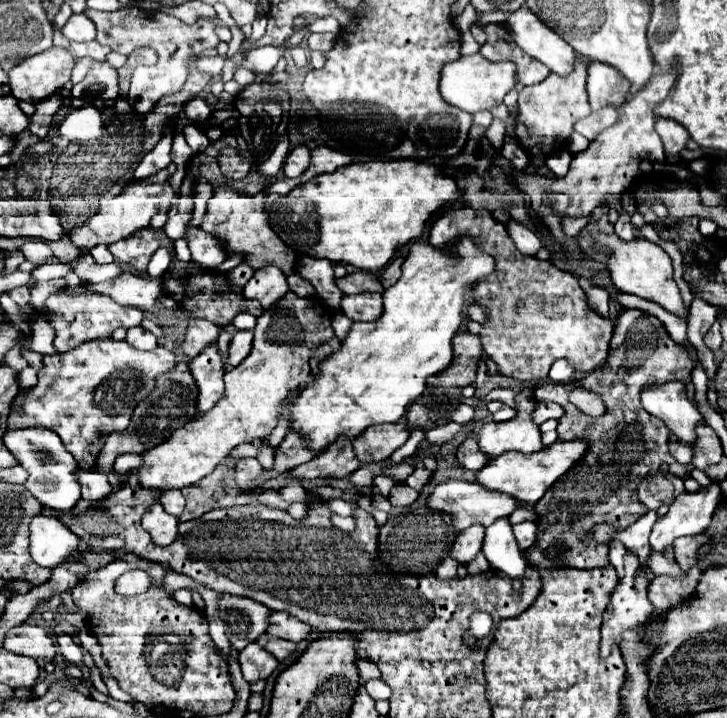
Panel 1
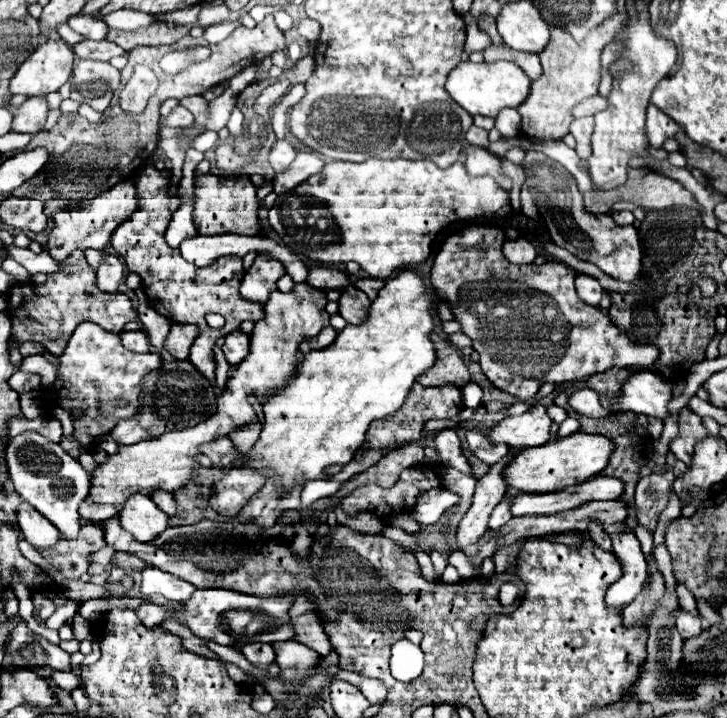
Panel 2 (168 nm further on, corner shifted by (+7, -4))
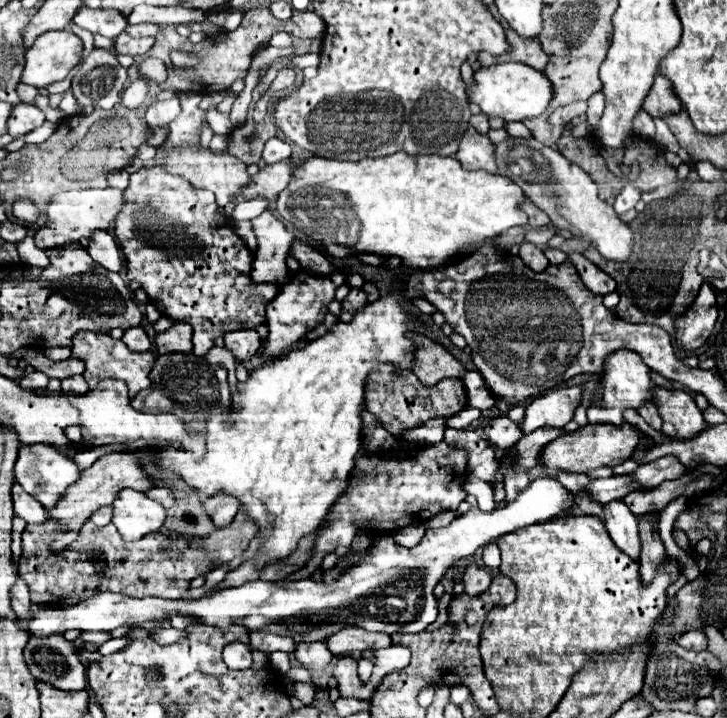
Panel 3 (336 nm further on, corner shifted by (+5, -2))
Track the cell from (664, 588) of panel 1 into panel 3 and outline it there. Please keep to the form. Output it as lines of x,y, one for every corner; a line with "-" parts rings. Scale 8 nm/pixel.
701,628
683,632
679,636
679,646
687,648
687,650
705,650
707,648
707,636
705,636
705,632

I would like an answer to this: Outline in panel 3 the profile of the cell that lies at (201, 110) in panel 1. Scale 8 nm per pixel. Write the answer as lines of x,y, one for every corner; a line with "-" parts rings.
173,98
173,100
165,100
165,102
153,102
149,108
147,108
147,124
149,126
169,126
177,116
181,114
181,106
179,106
179,100

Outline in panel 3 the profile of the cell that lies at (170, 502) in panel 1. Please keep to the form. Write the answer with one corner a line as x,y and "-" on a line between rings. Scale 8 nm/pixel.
153,488
153,490
147,492
147,496
155,502
159,502
163,508
171,508
173,502
175,502
175,496
169,488

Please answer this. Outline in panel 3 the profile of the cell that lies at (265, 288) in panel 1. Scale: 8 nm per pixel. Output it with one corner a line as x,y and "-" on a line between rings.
269,210
253,218
251,222
259,242
251,268
251,280
257,284
267,282
267,284
283,286
289,280
289,270
285,266
285,260
289,256
295,236

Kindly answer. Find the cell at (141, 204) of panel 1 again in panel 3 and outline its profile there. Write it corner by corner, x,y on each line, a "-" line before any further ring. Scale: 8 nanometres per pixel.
117,188
61,192
51,200
51,204
45,212
47,222
41,230
37,230
35,244
43,250
51,250
51,248
59,248
59,246
65,246
65,244
79,242
81,236
91,238
97,230
109,230
111,222
117,218
123,204
125,204
123,190
117,190

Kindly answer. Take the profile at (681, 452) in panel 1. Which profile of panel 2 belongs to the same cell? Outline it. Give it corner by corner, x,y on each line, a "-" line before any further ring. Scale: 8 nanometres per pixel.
667,466
667,472
661,476
647,476
647,484
637,484
635,492
635,510
637,520
641,526
645,526
649,532
655,532
659,514
667,506
669,488
673,484
675,476
671,466

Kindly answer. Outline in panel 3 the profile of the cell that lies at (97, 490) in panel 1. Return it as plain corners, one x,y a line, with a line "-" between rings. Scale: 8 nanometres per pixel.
103,506
103,508
99,508
99,510
95,510
91,514
91,520
93,520
95,526
105,526
105,524
111,522
111,516
113,516
113,508
111,506

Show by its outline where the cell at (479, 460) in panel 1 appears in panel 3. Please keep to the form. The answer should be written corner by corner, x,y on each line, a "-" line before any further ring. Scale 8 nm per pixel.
495,416
495,418
491,418
491,420
485,424
483,432
485,432
487,440
489,440
493,446
501,448
501,450
511,448
511,446
523,436
521,430
519,430
519,426
517,426
513,420
509,420
507,416

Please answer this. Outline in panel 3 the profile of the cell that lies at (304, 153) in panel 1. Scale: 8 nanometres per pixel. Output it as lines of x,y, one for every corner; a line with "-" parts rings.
271,138
265,148
263,148
263,160
267,164
275,164
275,162
281,162
283,158
289,158
293,154
291,150
291,144
281,140
281,138

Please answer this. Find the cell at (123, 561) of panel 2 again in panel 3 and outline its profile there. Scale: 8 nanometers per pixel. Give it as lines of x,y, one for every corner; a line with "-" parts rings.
239,510
229,526
219,528
203,538
205,552
199,554
199,550
191,548
175,532
151,532
143,540
123,542
113,524
97,528
91,520
87,520
81,526
75,542
71,542
63,552
47,554
47,536
55,526
59,524
47,520
43,526
27,526
23,530
19,578
29,586
33,604
41,602
49,606
73,606
75,602
91,598
99,592
121,592
133,598
145,598
145,594
159,598
181,598
193,578
211,570
211,562
229,562
241,556
259,530
247,512

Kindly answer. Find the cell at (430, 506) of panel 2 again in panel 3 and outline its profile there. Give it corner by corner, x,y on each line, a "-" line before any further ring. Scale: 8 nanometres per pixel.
467,476
465,484
463,484
463,490
467,494
477,496
477,502
481,504
483,510
493,510
495,508
493,506
495,504
495,500
493,500
493,488
487,482
483,482
483,480
475,478
475,476

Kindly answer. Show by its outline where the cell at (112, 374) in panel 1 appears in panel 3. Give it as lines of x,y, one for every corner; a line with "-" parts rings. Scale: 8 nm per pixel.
79,332
73,338
71,358
85,362
83,376
89,384
89,390
95,390
97,382
101,382
105,378
115,378
115,380
123,380
125,384
129,384
129,398
133,398
139,390
151,386
149,372
151,372
151,366
153,366
157,354
153,350
133,352
123,344
123,340
113,340
109,334
103,334
103,332

